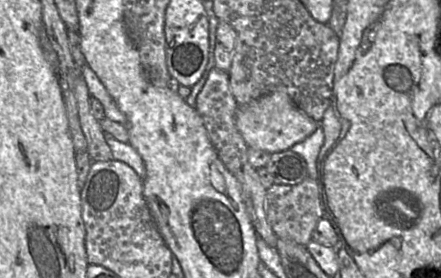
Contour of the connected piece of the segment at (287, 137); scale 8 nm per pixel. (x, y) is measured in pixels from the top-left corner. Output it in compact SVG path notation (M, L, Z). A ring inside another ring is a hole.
M282 91L262 96L245 105L238 105L235 122L249 148L269 154L290 150L294 144L303 141L320 127L320 122L300 111L290 96Z

